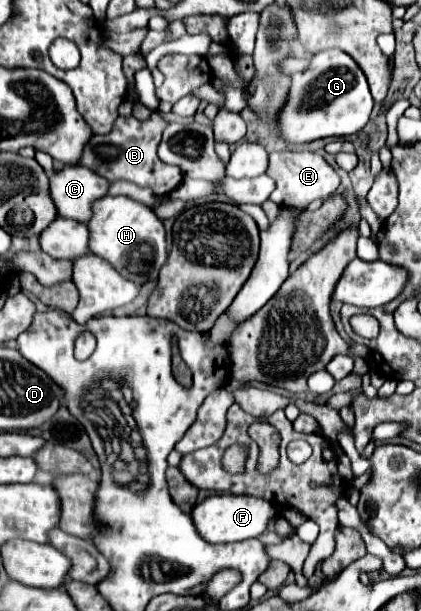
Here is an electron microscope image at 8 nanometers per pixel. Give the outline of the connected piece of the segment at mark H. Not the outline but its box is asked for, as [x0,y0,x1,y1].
[87,196,167,284]

